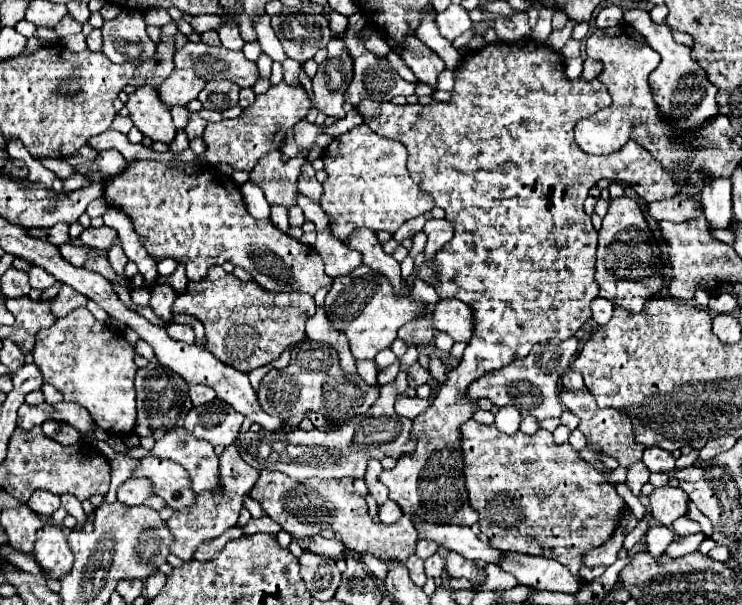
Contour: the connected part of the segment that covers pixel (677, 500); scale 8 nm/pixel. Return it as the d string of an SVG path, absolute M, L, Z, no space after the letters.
M665 485L661 489L655 489L651 493L651 513L659 525L671 527L671 523L685 515L689 509L689 497L681 487L671 487Z

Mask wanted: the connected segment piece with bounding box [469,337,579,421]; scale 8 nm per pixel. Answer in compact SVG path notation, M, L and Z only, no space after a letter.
M569 337L565 341L555 339L553 343L547 343L547 347L537 345L527 357L515 359L505 369L499 369L497 373L487 373L485 377L477 379L473 383L473 389L469 389L471 397L489 397L497 407L513 405L519 409L521 417L533 415L539 421L547 417L561 417L563 405L559 397L559 381L563 373L571 367L573 357L577 355L579 339Z

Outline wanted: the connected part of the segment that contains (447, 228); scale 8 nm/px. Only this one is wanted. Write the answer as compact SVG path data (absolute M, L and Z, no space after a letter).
M429 219L423 227L423 233L427 235L427 245L425 245L425 263L433 259L433 255L447 245L447 241L453 237L453 227L445 219Z

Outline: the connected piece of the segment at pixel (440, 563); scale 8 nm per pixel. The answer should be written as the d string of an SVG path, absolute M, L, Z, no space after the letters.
M441 553L431 555L429 559L425 559L425 573L427 577L439 577L445 569L445 559L441 557Z

